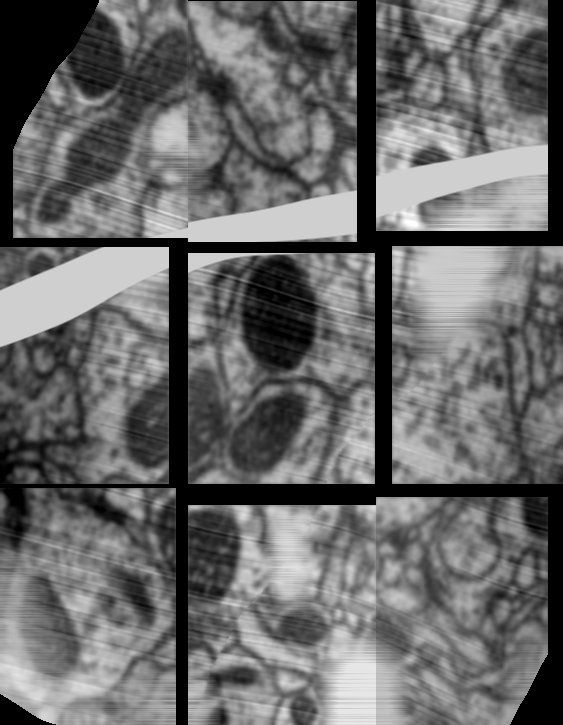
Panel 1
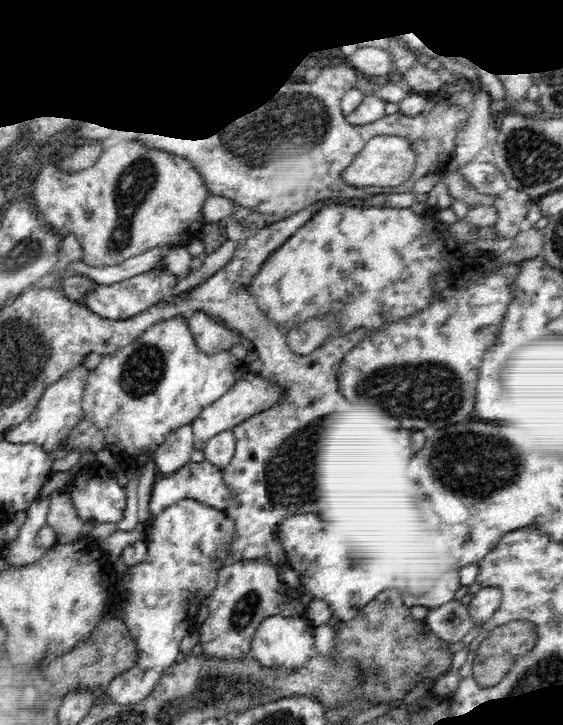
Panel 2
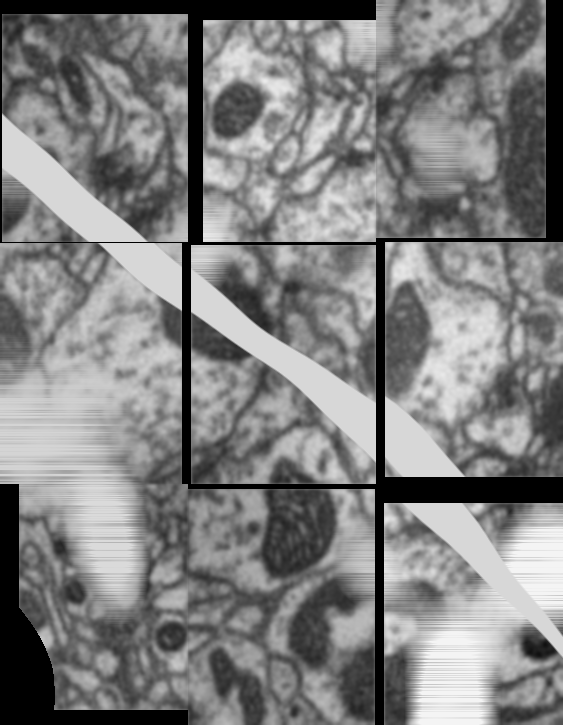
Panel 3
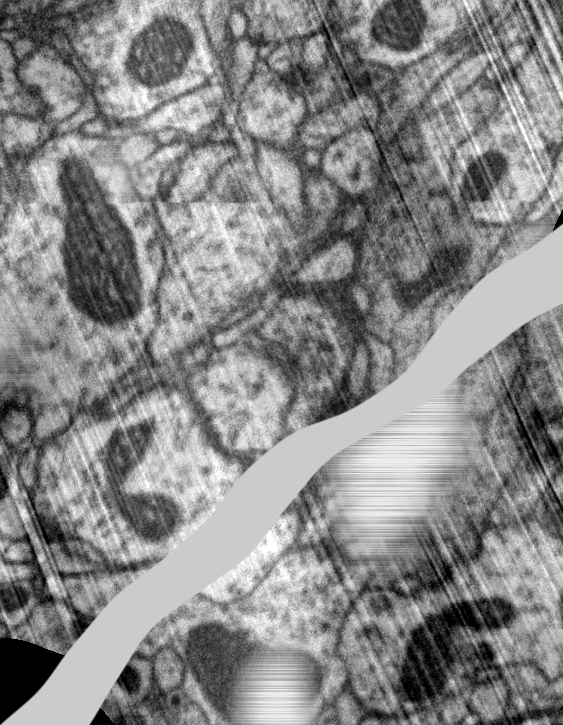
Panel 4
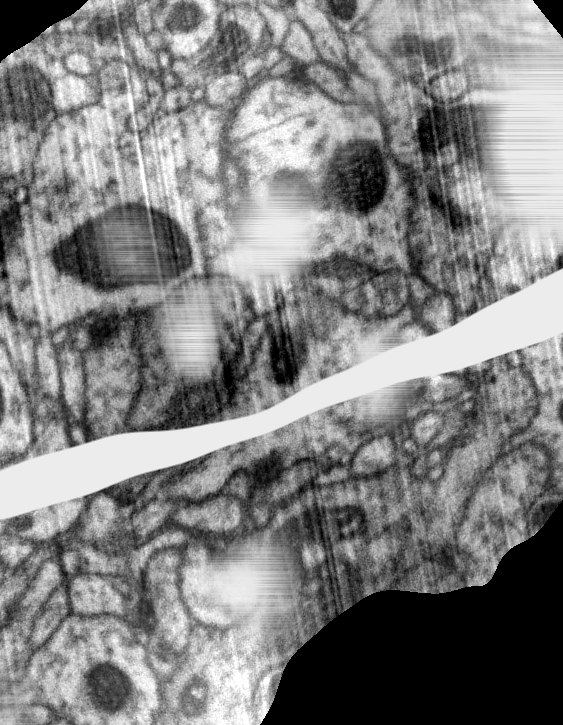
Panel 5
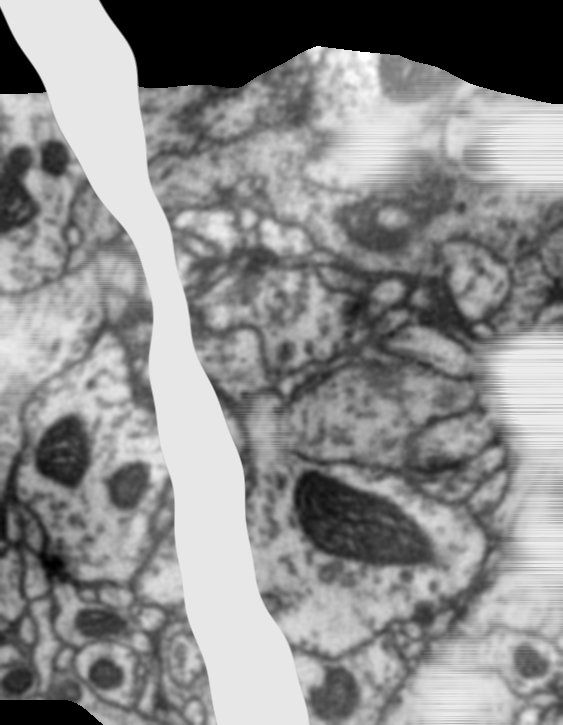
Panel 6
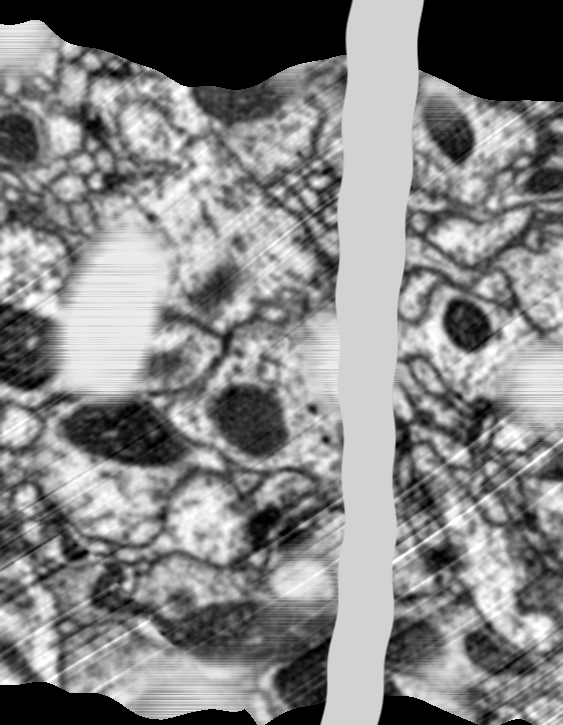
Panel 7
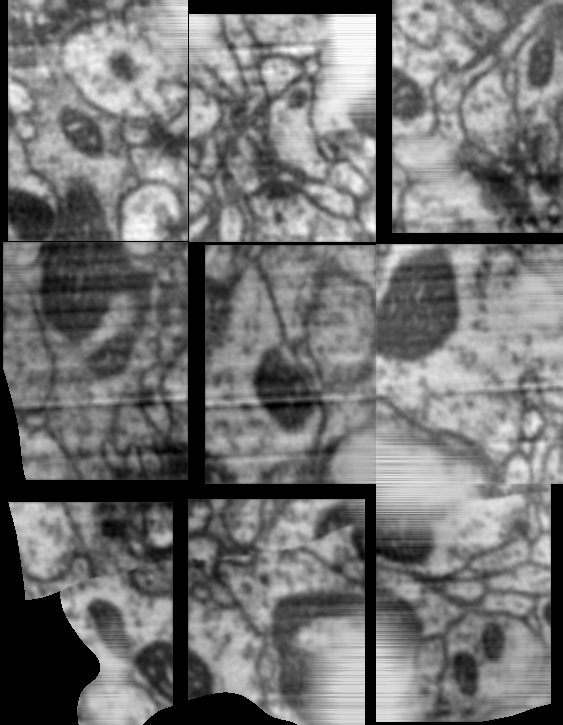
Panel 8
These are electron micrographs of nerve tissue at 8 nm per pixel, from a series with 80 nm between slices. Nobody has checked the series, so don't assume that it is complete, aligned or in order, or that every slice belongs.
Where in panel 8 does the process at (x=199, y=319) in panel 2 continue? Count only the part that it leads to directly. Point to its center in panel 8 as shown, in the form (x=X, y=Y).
(x=445, y=146)

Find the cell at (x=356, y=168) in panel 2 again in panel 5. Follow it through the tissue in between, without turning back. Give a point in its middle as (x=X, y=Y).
(x=117, y=214)

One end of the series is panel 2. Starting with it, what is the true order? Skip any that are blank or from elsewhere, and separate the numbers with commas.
2, 1, 7, 3, 8, 5, 6, 4

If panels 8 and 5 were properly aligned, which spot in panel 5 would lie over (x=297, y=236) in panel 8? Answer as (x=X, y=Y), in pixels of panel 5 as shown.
(x=128, y=406)

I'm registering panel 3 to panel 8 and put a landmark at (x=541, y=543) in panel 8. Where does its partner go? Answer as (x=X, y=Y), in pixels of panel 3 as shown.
(x=178, y=559)

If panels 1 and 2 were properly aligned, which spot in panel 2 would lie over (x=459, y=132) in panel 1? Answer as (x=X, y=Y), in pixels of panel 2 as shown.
(x=89, y=384)

